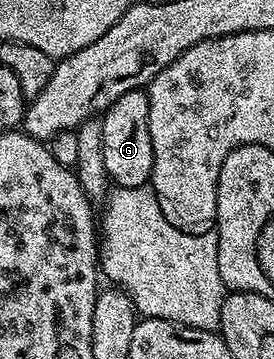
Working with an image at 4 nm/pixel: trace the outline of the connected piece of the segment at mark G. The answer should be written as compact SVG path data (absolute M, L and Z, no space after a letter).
M145 89L129 90L117 98L101 115L104 128L104 168L114 186L136 188L150 181L152 164L152 136L150 135L150 96Z

